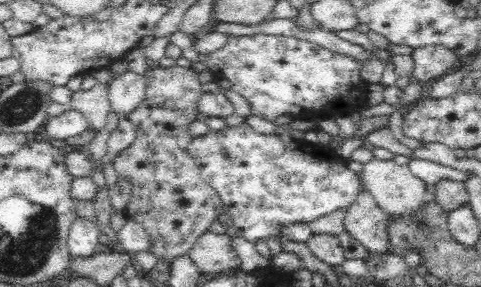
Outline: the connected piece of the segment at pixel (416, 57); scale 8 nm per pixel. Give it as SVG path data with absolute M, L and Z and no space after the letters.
M443 45L426 46L414 49L411 54L413 69L411 75L414 81L427 84L443 77L448 68L454 67L458 56Z

